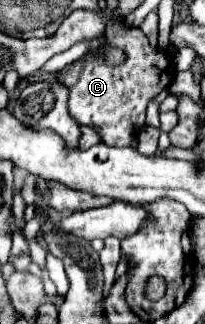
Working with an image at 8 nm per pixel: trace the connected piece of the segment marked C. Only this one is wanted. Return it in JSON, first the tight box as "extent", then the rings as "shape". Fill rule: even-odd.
{"extent":[55,17,175,147],"shape":[[[117,17],[109,19],[103,35],[107,39],[103,47],[87,51],[85,57],[67,65],[55,75],[55,81],[69,89],[69,115],[77,123],[97,129],[109,147],[137,147],[137,133],[145,125],[147,103],[171,85],[175,63],[163,49],[153,49],[141,29],[125,27]],[[109,47],[117,47],[125,53],[121,65],[109,65],[103,59]]]}

